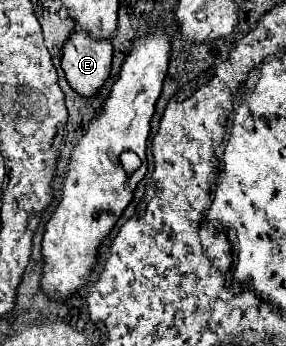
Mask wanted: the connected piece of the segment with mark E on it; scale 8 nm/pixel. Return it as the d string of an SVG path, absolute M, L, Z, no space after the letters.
M75 28L63 48L61 66L69 86L83 98L93 98L111 74L111 40L93 40Z

